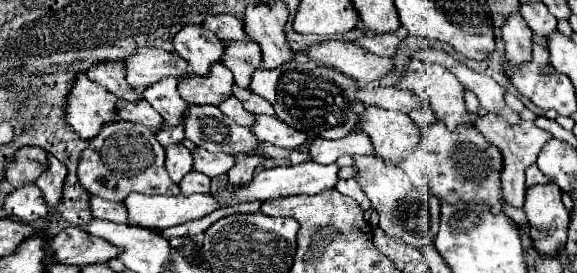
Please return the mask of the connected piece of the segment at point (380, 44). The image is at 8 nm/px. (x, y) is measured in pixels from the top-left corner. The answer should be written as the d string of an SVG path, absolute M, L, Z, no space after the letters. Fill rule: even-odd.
M389 33L389 35L373 35L373 37L361 37L357 41L357 45L361 45L363 49L369 49L371 53L375 55L381 55L381 57L395 57L395 51L399 47L399 37L395 33Z

